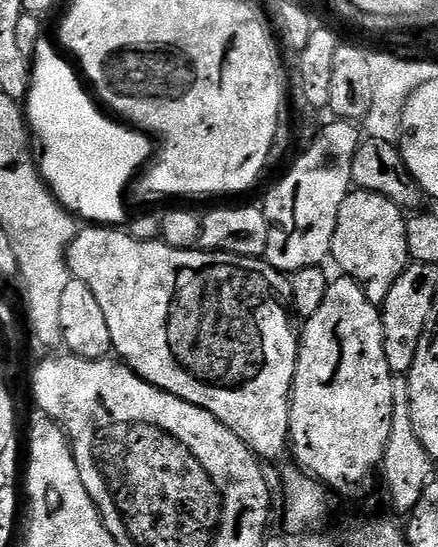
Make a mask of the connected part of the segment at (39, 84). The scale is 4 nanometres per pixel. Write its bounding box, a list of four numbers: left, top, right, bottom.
[27,36,155,228]

